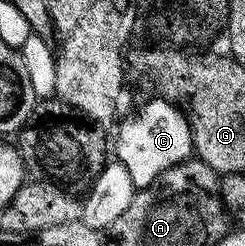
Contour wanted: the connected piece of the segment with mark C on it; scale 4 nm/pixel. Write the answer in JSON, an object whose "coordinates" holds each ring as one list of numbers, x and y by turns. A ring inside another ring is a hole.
{"coordinates":[[154,96,151,102,139,108,135,118,124,118,117,123,118,135,112,138,112,154,116,161,128,168,136,188,150,186,168,168,187,161,194,154,190,121,181,106,167,102,161,96]]}

